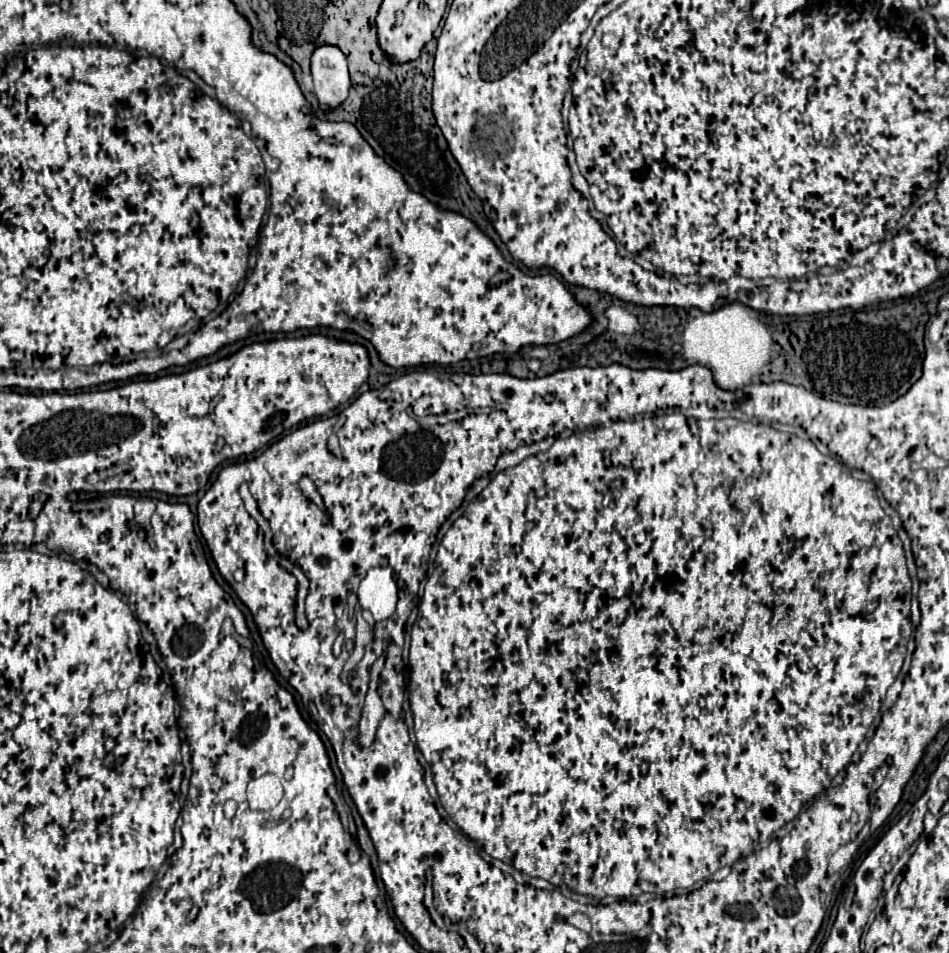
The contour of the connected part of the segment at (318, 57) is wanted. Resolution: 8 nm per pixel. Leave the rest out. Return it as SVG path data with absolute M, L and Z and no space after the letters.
M332 45L318 47L312 55L312 79L318 103L326 113L342 105L350 91L350 75L344 53Z

